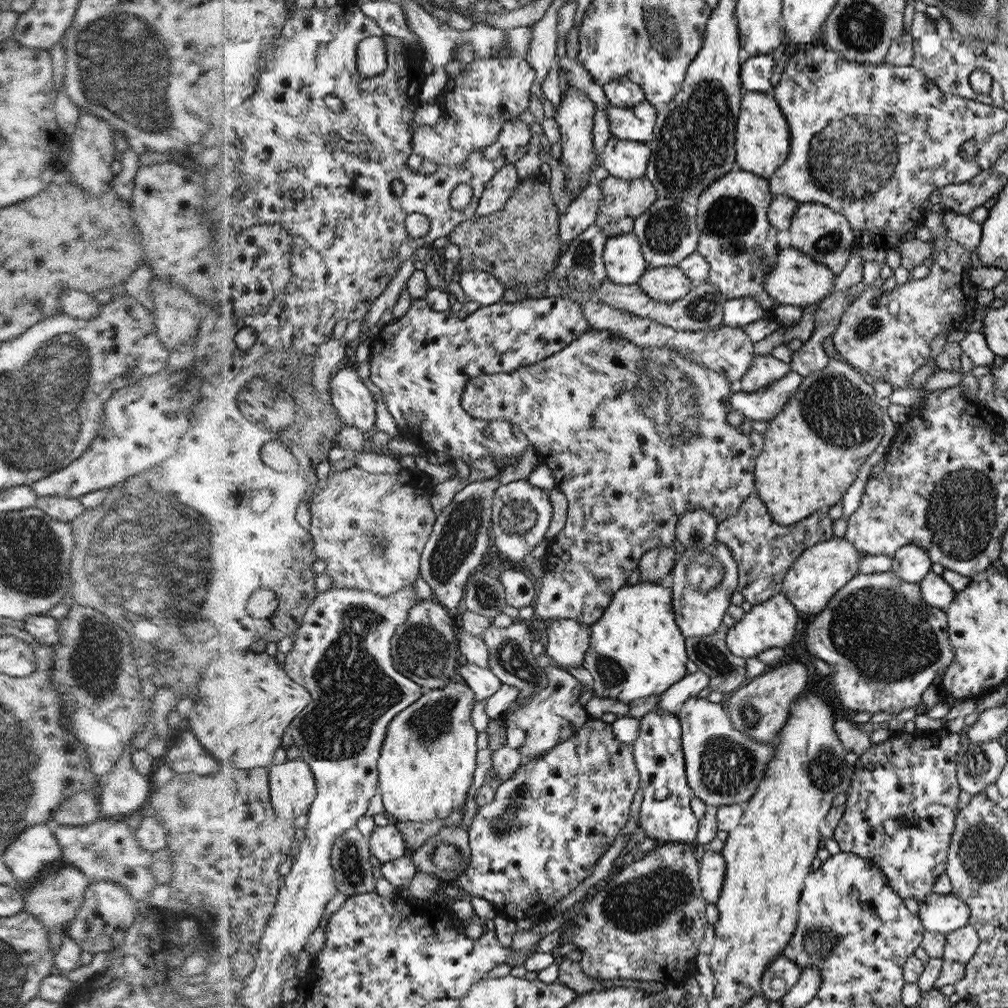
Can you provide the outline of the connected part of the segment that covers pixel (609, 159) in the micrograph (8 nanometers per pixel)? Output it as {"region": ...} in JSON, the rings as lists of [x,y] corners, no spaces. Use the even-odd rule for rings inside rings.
{"region":[[[613,135],[605,146],[602,174],[609,174],[624,180],[635,180],[646,175],[651,160],[651,147],[647,143],[618,140]]]}

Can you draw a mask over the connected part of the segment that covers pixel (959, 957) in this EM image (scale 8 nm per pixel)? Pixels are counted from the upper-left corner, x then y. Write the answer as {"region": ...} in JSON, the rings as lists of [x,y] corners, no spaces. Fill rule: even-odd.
{"region":[[[972,926],[957,928],[946,935],[943,960],[960,962],[965,966],[974,957],[979,942],[977,930]]]}

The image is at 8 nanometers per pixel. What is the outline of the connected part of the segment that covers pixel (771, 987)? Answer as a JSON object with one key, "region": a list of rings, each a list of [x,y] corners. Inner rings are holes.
{"region":[[[781,957],[768,964],[763,972],[760,994],[770,1000],[780,1000],[797,983],[804,968]]]}

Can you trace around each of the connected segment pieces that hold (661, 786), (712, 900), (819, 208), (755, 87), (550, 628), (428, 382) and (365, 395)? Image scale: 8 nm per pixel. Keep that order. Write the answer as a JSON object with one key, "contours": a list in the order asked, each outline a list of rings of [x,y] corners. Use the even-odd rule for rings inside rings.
{"contours":[[[[656,708],[642,716],[640,734],[632,743],[636,764],[640,769],[640,778],[644,781],[644,795],[639,811],[639,827],[645,830],[649,838],[658,839],[662,843],[691,843],[697,840],[698,818],[690,810],[690,787],[687,783],[686,758],[682,751],[682,725],[677,714],[660,711]],[[656,792],[664,792],[664,800],[656,798]]],[[[708,848],[702,858],[702,870],[699,872],[699,887],[707,904],[716,904],[722,894],[724,879],[727,872],[727,861],[721,853]]],[[[802,203],[796,210],[789,227],[792,247],[800,249],[812,258],[832,269],[832,273],[840,274],[848,263],[856,244],[855,232],[852,232],[851,222],[844,214],[817,203]]],[[[770,54],[752,55],[740,65],[740,82],[744,90],[752,92],[772,91],[770,81],[776,62]]],[[[556,619],[547,622],[546,654],[562,666],[583,666],[586,652],[590,650],[590,627],[572,619]]],[[[548,296],[548,297],[524,297],[516,302],[508,303],[494,303],[491,305],[480,306],[475,312],[470,313],[467,318],[460,319],[458,312],[452,310],[446,312],[438,312],[429,302],[427,298],[413,299],[413,307],[402,317],[393,318],[388,324],[382,327],[380,335],[373,339],[373,351],[370,356],[371,367],[371,380],[381,390],[384,396],[384,403],[389,412],[394,416],[401,434],[404,437],[409,437],[420,443],[428,451],[437,450],[442,451],[450,458],[460,458],[466,464],[470,464],[473,460],[478,460],[484,455],[494,455],[495,457],[505,458],[505,461],[516,462],[520,460],[522,454],[526,450],[526,446],[531,444],[530,438],[527,437],[519,428],[514,424],[509,423],[508,420],[496,419],[496,420],[480,420],[469,413],[463,405],[463,396],[467,391],[468,381],[472,377],[478,375],[489,375],[498,373],[509,373],[519,369],[520,367],[526,367],[528,365],[535,365],[541,360],[547,359],[558,351],[563,351],[568,347],[568,344],[574,343],[590,329],[590,324],[587,322],[587,317],[583,312],[583,308],[573,300],[572,298],[562,296]]],[[[344,365],[334,376],[331,382],[331,393],[334,407],[339,411],[340,417],[348,425],[356,425],[364,432],[376,431],[378,422],[378,400],[372,390],[362,382],[358,370]]]]}

